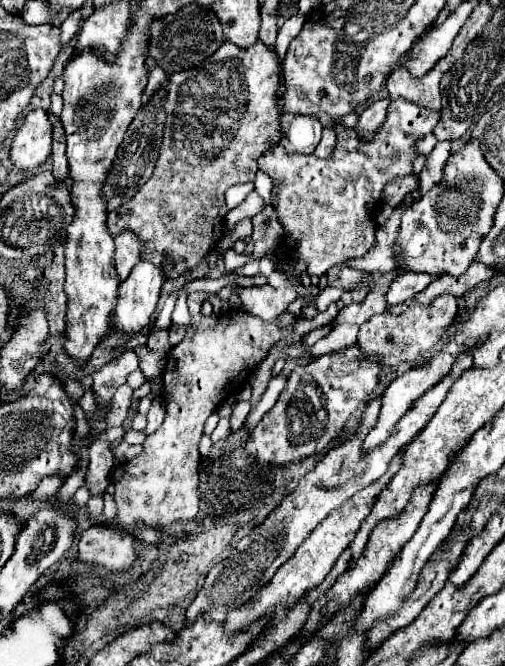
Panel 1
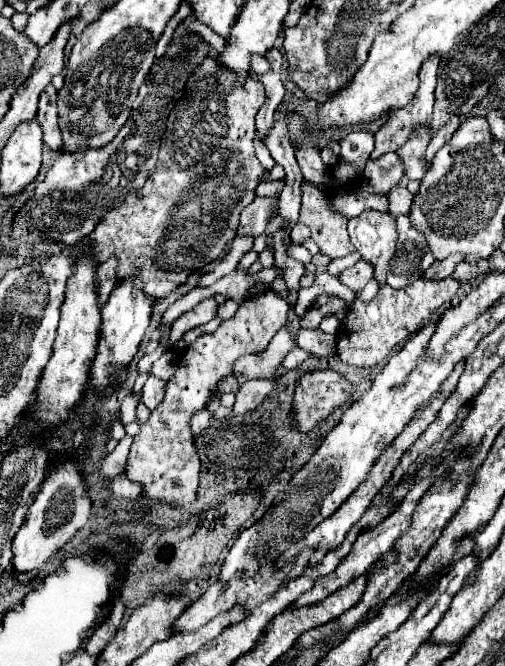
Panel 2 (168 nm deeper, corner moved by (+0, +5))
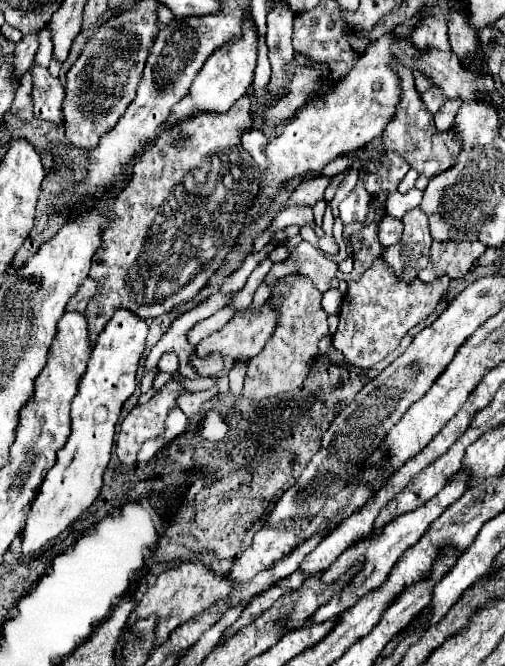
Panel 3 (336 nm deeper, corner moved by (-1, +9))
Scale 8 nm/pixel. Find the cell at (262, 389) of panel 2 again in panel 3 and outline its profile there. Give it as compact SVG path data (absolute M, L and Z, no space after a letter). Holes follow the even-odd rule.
M291 274L285 276L279 286L273 290L273 300L279 308L279 320L277 328L267 340L265 348L251 358L247 366L247 376L245 376L245 388L243 388L243 398L251 400L263 400L269 396L277 396L283 392L289 392L297 388L317 354L317 342L321 336L327 334L327 312L321 308L321 292L313 286L311 278L305 274Z

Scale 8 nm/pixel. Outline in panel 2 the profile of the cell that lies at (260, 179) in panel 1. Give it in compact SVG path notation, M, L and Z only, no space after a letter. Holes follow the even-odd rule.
M257 131L255 132L253 142L256 157L260 160L263 167L265 167L265 169L270 169L273 167L275 165L275 161L271 157L270 152L266 146L259 140Z

